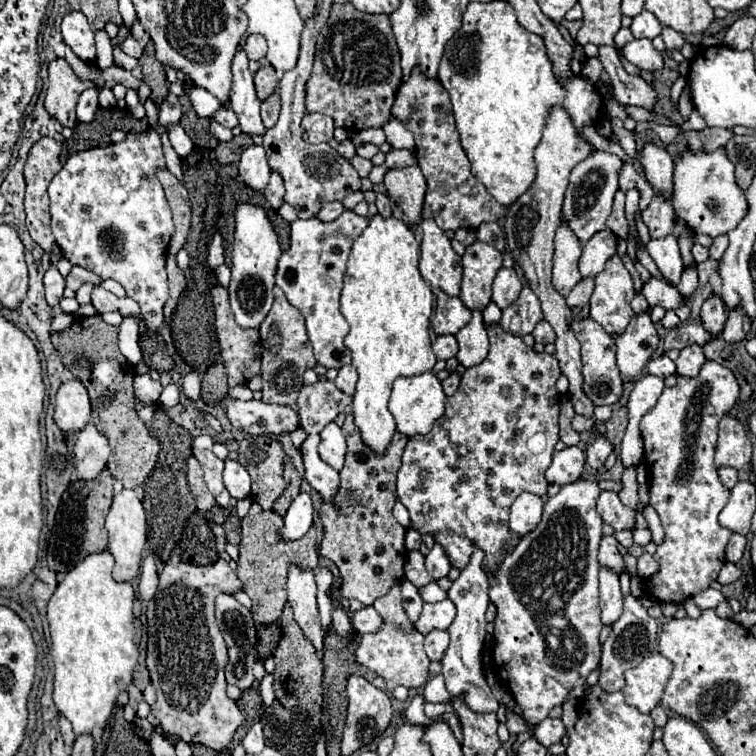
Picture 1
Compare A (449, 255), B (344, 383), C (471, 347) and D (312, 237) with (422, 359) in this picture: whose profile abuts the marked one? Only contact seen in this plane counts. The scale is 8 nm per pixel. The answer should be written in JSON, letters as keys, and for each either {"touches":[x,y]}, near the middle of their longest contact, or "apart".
{"A":{"touches":[420,272]},"B":{"touches":[357,378]},"C":"apart","D":{"touches":[340,294]}}

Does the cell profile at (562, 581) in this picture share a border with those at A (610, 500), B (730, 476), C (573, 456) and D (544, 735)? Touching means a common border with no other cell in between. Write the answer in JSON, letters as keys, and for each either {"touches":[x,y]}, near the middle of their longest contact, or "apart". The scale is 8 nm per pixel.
{"A":{"touches":[596,508]},"B":"apart","C":{"touches":[572,482]},"D":{"touches":[541,721]}}

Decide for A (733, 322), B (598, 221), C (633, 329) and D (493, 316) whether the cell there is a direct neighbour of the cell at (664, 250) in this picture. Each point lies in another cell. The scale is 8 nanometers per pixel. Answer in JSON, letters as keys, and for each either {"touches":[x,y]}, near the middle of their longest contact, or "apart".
{"A":"apart","B":"apart","C":"apart","D":"apart"}

